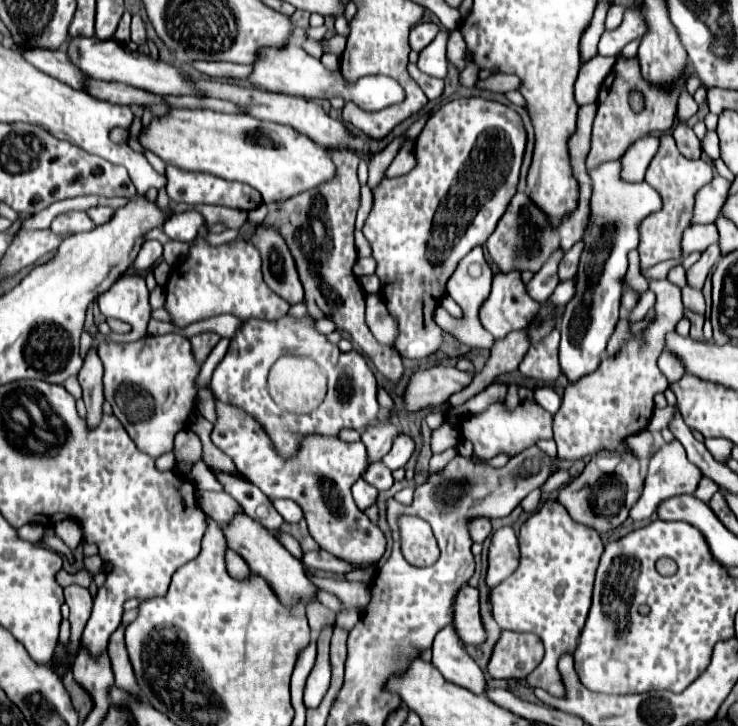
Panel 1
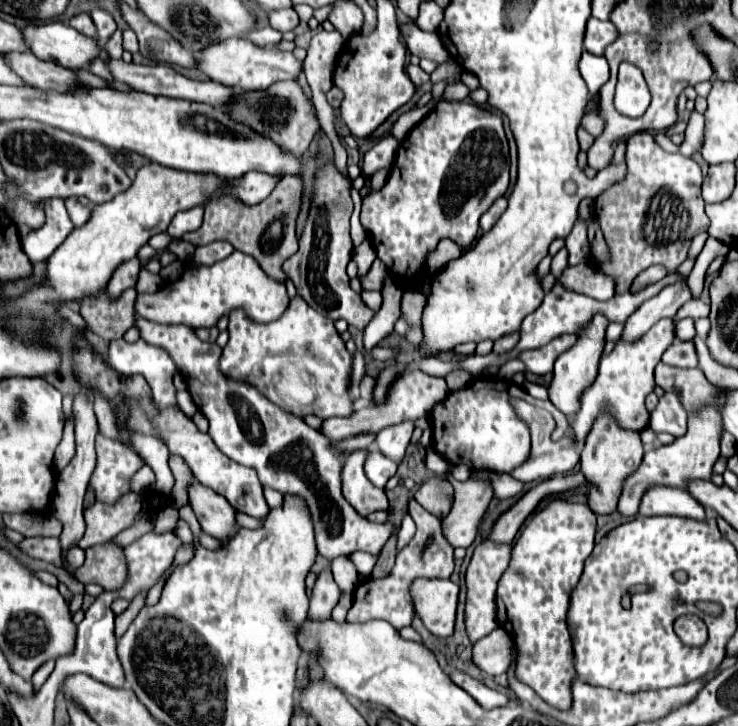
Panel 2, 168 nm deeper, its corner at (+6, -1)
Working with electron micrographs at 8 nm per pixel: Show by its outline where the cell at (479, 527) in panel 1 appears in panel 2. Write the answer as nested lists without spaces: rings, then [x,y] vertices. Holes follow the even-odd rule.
[[[448,463],[447,479],[455,488],[455,502],[451,512],[443,518],[443,534],[453,548],[469,548],[477,536],[479,522],[493,500],[493,486],[489,472],[473,472],[465,482],[455,480],[451,471],[454,465]]]

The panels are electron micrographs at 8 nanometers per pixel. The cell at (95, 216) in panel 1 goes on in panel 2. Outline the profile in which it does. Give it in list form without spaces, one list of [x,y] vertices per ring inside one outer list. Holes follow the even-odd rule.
[[[67,198],[65,206],[67,206],[67,212],[69,212],[69,216],[71,216],[71,220],[73,220],[75,226],[83,226],[91,218],[91,210],[93,208],[79,204],[75,198]]]

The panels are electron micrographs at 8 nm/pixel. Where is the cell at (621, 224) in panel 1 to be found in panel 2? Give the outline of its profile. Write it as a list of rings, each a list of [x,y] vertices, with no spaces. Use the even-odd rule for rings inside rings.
[[[601,314],[593,316],[593,320],[589,320],[589,324],[585,328],[581,328],[581,332],[575,332],[577,344],[573,344],[573,348],[561,352],[557,356],[557,360],[555,360],[555,376],[553,376],[553,382],[549,386],[549,400],[565,416],[571,416],[571,414],[577,412],[581,392],[597,378],[599,360],[601,360],[603,348],[605,348],[605,330],[607,330],[607,324],[609,322],[605,320],[605,316],[601,316]]]

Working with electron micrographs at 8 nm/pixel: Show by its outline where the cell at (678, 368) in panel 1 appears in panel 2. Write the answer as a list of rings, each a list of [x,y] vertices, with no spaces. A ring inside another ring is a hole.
[[[675,340],[675,342],[667,348],[667,352],[663,354],[661,362],[663,362],[663,364],[669,364],[669,366],[679,366],[679,368],[697,366],[697,354],[695,354],[693,342]]]

